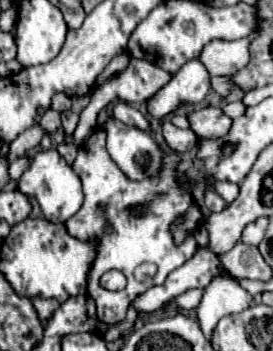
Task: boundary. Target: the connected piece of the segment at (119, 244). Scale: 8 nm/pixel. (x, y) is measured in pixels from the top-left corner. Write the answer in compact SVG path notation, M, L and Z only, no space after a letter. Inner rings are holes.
M96 128L78 148L78 156L72 168L76 174L82 174L82 188L86 198L82 208L70 220L66 220L66 230L70 236L82 242L98 242L98 254L88 272L88 294L96 302L100 322L114 324L124 320L128 308L140 294L152 286L162 284L166 276L192 258L198 248L192 232L188 232L182 244L176 244L172 236L172 224L182 218L190 206L196 204L192 188L180 180L178 164L178 154L164 152L162 166L154 176L144 180L130 180L106 152L106 134L102 128ZM136 206L144 206L144 212L138 214ZM112 268L120 270L128 278L126 288L120 292L108 292L98 284L100 276Z

